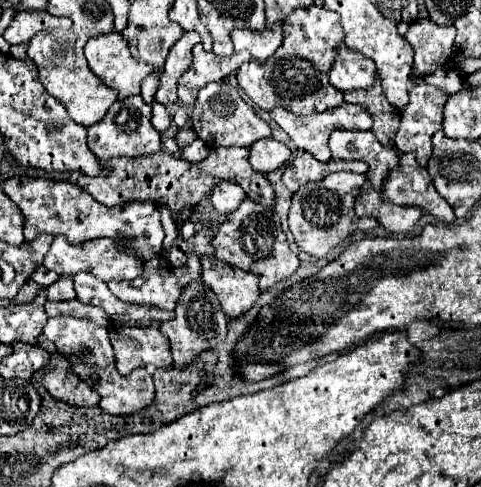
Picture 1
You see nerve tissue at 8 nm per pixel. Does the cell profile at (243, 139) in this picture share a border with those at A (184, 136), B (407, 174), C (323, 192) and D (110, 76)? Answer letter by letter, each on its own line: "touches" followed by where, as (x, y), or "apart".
A: touches (194, 130)
B: apart
C: apart
D: apart

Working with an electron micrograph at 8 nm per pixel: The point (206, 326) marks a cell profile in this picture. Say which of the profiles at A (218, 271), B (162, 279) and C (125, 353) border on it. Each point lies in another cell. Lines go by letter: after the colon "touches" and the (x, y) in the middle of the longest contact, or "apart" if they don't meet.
A: touches (216, 297)
B: touches (183, 288)
C: touches (168, 342)

